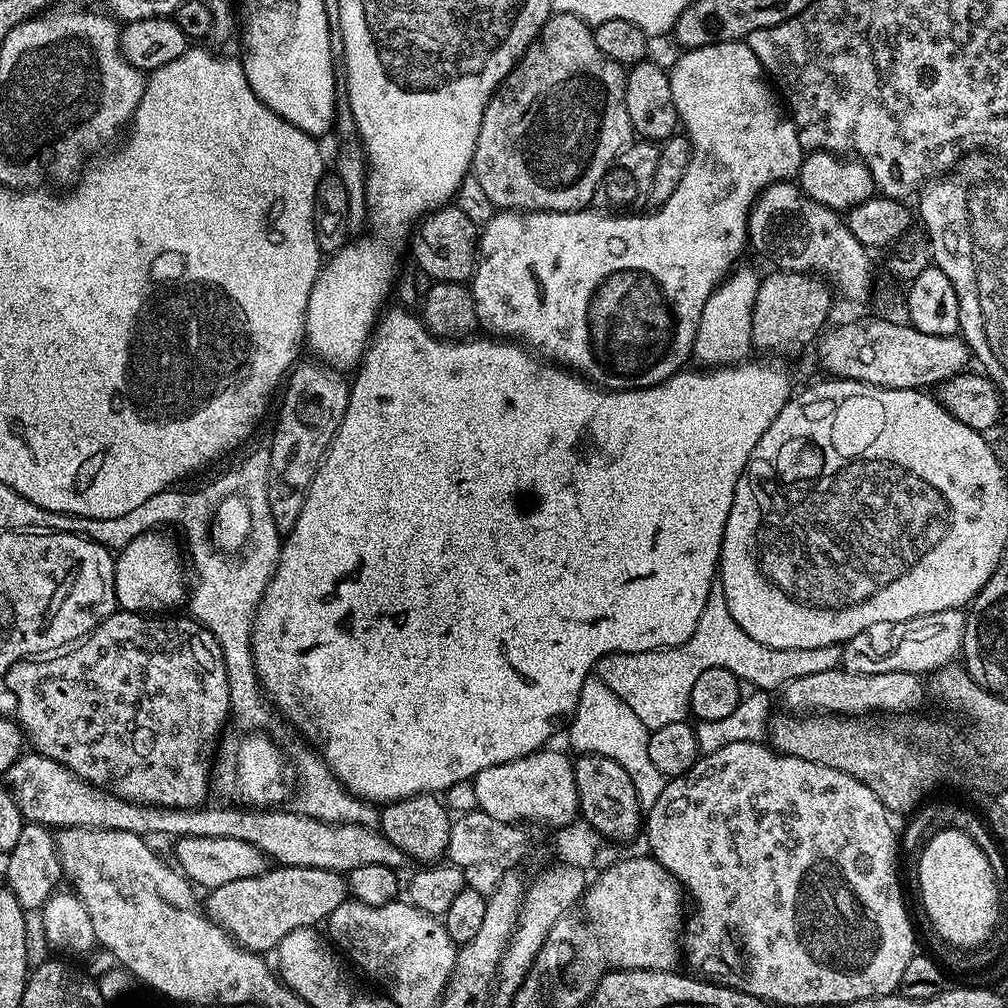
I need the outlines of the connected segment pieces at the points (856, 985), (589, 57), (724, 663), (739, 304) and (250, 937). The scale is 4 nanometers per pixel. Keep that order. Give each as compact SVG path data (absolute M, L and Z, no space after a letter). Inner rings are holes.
M751 740L750 742L734 742L731 746L722 746L722 750L711 753L712 765L705 770L701 776L697 774L689 774L687 776L678 776L669 779L665 783L662 794L658 794L658 802L654 802L654 806L647 809L646 812L646 836L648 832L648 844L651 855L659 861L661 865L677 880L683 882L683 885L692 890L695 899L700 901L706 899L714 907L725 907L730 910L731 917L742 921L743 932L742 940L745 940L742 946L743 951L755 952L755 958L747 958L746 963L754 968L764 968L764 993L760 995L763 1001L772 1002L772 1000L780 1004L840 1004L840 1006L847 1006L850 1002L855 1000L871 1000L877 996L890 996L899 989L902 982L902 974L906 971L906 965L910 963L910 958L917 955L918 948L916 948L916 932L912 929L912 924L908 921L908 908L904 905L904 896L900 893L900 876L896 873L896 852L898 853L898 832L892 829L893 817L889 811L884 808L882 802L875 796L870 786L866 786L858 779L851 777L842 770L831 769L830 766L820 765L814 761L804 761L802 758L780 755L780 753L773 751L771 747L765 746L763 743Z
M558 12L548 17L548 21L537 34L536 41L520 56L520 61L510 70L510 74L500 83L496 93L484 111L482 126L478 134L476 149L472 155L471 175L482 186L483 193L490 202L500 210L513 212L579 212L587 209L591 200L595 201L602 178L616 161L616 155L633 143L634 133L630 114L626 112L627 79L625 69L616 61L611 60L598 48L598 42L592 37L593 29L581 16L570 12Z
M714 590L708 595L702 618L694 634L686 642L673 648L659 648L649 652L620 651L611 657L613 676L610 683L628 706L642 718L648 729L670 726L670 722L685 722L690 716L690 690L702 670L725 668L741 682L756 690L777 690L794 679L821 674L841 666L841 645L818 646L812 650L771 648L756 642L734 622L728 613L728 600L724 593Z
M739 267L724 283L712 292L702 310L702 318L698 322L696 337L692 343L692 356L697 360L697 365L703 366L708 370L719 370L737 364L743 364L749 359L748 355L753 355L752 347L752 315L754 314L754 302L758 294L758 286L761 277L756 276L752 268Z
M274 866L270 872L268 870L261 871L260 875L250 878L239 878L238 881L226 882L225 885L220 885L217 888L211 889L207 893L208 896L208 908L206 904L206 915L213 924L228 935L229 939L232 940L233 945L245 948L247 952L255 952L257 954L268 954L268 951L279 949L282 938L290 932L290 930L296 930L298 928L308 928L311 926L319 925L320 923L327 921L328 916L334 910L338 910L338 906L342 906L344 900L349 899L350 893L348 890L347 879L341 873L335 872L334 870L322 870L321 868L297 868L295 866Z

